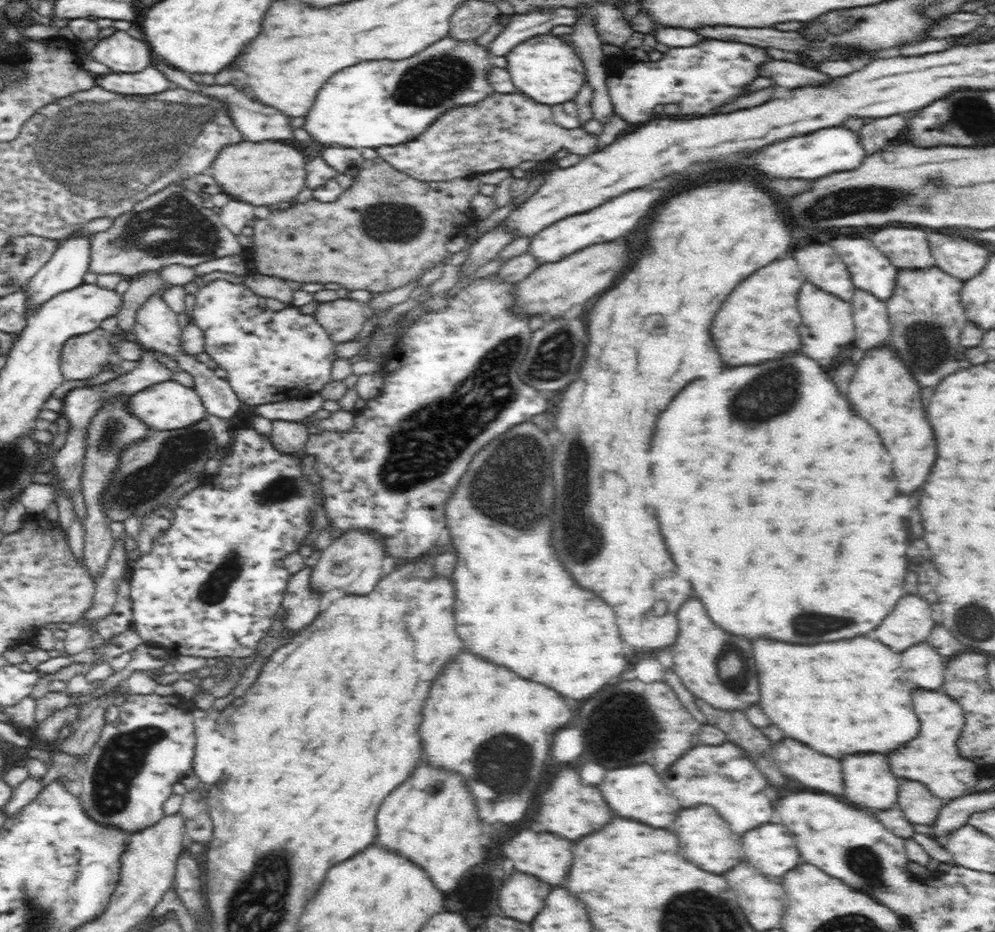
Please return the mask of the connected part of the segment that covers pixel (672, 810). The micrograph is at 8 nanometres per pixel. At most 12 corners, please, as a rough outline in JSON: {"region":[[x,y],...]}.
{"region":[[652,766],[606,770],[582,782],[618,816],[668,828],[680,810]]}

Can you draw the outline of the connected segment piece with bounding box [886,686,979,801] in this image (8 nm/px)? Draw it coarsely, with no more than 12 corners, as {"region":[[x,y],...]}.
{"region":[[915,686],[918,734],[890,750],[893,774],[944,801],[972,793],[951,696]]}

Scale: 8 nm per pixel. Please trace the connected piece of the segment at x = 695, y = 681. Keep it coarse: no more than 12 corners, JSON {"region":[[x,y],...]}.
{"region":[[677,611],[672,669],[698,703],[757,704],[750,641],[707,616]]}

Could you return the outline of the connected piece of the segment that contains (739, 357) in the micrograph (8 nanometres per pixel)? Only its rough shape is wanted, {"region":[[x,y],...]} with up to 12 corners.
{"region":[[784,258],[750,274],[710,334],[728,366],[800,350],[806,281]]}

